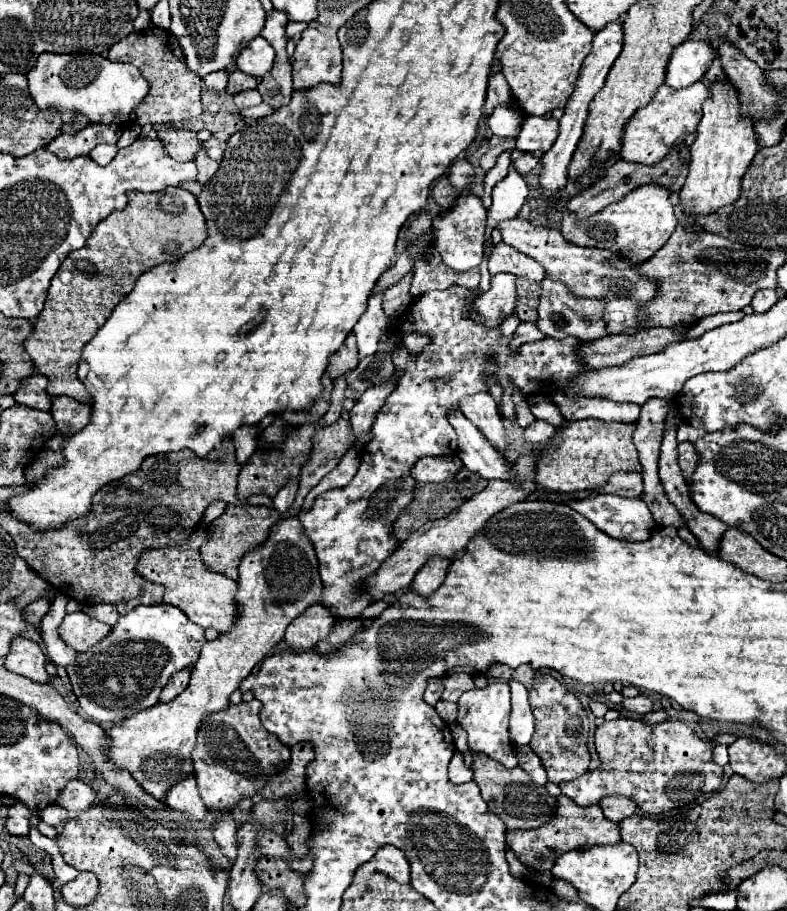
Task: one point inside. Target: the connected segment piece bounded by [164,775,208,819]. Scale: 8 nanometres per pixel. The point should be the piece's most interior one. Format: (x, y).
(183, 796)

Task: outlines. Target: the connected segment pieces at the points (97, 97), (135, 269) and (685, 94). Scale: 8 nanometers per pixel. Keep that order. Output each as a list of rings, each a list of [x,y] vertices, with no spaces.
[[[42,53],[28,73],[28,89],[40,109],[58,107],[64,121],[72,123],[76,113],[84,113],[90,123],[114,123],[128,127],[132,107],[148,93],[148,83],[134,65],[112,63],[100,55],[54,55]]]
[[[166,187],[158,193],[128,191],[128,205],[110,213],[96,225],[86,245],[72,251],[52,279],[42,313],[34,319],[34,331],[24,341],[38,373],[48,377],[48,395],[66,395],[90,403],[90,395],[76,377],[76,365],[84,345],[104,325],[112,309],[132,291],[136,279],[160,265],[180,259],[206,239],[206,221],[196,197],[182,187]]]
[[[702,81],[684,89],[670,89],[668,85],[660,85],[652,101],[646,107],[640,107],[624,125],[620,157],[628,161],[640,161],[644,165],[660,161],[660,157],[664,157],[664,153],[668,153],[672,145],[682,143],[690,133],[696,131],[702,117],[702,103],[706,97],[708,87]]]

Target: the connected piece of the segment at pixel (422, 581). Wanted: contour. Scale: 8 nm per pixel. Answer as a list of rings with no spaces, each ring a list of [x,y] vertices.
[[[430,557],[426,565],[416,573],[412,589],[424,597],[428,597],[432,591],[438,589],[440,583],[444,583],[446,569],[450,565],[450,559],[446,557]]]

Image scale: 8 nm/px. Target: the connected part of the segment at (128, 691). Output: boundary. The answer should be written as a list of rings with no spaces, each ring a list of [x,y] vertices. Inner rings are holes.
[[[138,605],[126,615],[118,617],[118,623],[110,629],[108,637],[98,641],[84,653],[76,655],[76,661],[66,667],[66,673],[72,683],[72,691],[82,707],[82,711],[94,723],[118,723],[126,719],[126,709],[142,711],[158,703],[160,691],[164,689],[170,675],[178,669],[192,667],[198,661],[200,649],[206,643],[204,629],[192,623],[178,607],[174,605]]]

